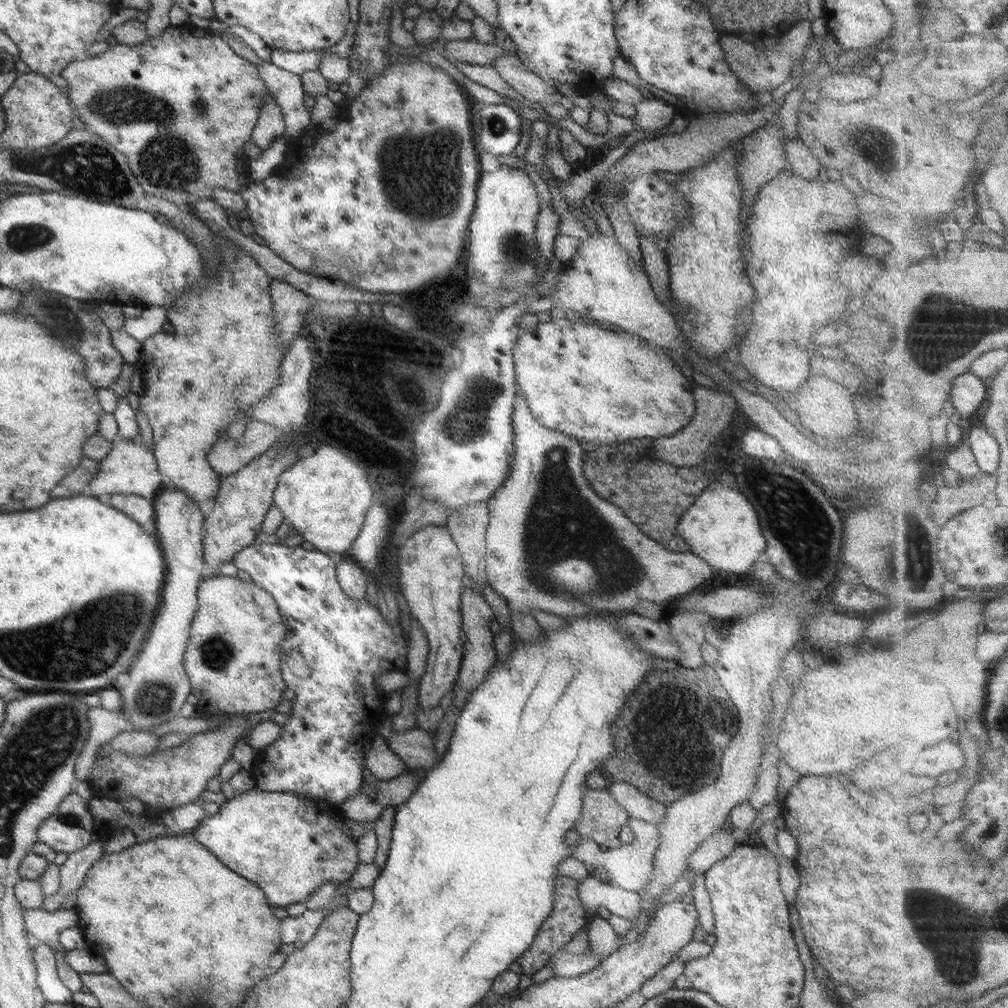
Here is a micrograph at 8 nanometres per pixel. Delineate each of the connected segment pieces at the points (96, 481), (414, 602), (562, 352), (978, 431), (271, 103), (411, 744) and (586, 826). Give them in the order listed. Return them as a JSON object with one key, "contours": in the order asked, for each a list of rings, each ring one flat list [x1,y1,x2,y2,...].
{"contours":[[[139,436,132,440,115,438,107,456,98,462,97,474,88,482,85,492,103,503,108,503,109,497,117,493,152,499,159,484,159,473,152,451,140,443]],[[431,526,405,539,397,549,397,566,399,593,407,602,411,618,423,628,429,648,425,674,418,684,418,706,437,707,439,699,454,686,463,657,459,640,462,558,447,527]],[[552,315,548,322,538,322,535,329,530,332,520,330,515,344,512,348,512,359,514,364,515,384,518,394,521,394,523,402,527,404,535,420,544,427,551,430,558,430,568,437,574,438,580,442,597,442,599,445,615,445,621,443,621,440,632,440,636,442,640,438,651,438,652,440,668,437,677,432,682,426,685,426,694,413,693,402,695,402,690,391,693,382,685,379,679,371,677,364,673,363,664,350,659,350,650,346,645,340,639,338,636,334,625,332,624,330,614,329,606,325,599,327,599,323,586,321,583,318,577,322,571,322,563,318,556,318]],[[977,423,972,427,966,443,973,449,978,465,988,474,995,475,1000,467,1001,449,999,441,993,438,986,427]],[[271,95,262,98,262,107,249,142,261,151,266,150,282,137,283,130,282,113,276,101]],[[415,726,393,732,387,736,385,745,398,756,407,768,433,768,439,762,434,753,434,742,431,736]],[[587,789,582,798,582,814,574,829,580,838,592,840,599,848,617,848,620,828,630,816,604,789]]]}

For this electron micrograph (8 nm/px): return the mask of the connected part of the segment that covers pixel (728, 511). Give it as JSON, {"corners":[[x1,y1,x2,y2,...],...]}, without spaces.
{"corners":[[713,482,697,495,691,506,688,506,680,516,676,531,689,545,693,555,702,558,713,569,725,570,733,574,748,572,766,547,751,504,739,492,733,492]]}

